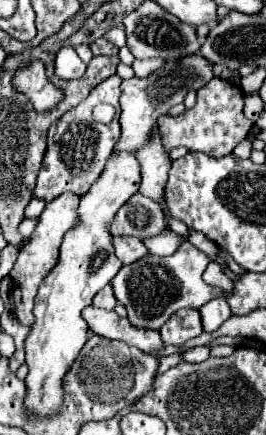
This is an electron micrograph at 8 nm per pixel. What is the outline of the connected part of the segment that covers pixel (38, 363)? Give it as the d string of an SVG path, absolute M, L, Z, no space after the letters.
M121 152L107 160L107 166L99 180L91 186L87 194L81 196L79 202L79 220L67 232L61 244L61 258L57 266L47 274L47 280L39 286L35 298L35 324L25 340L25 356L29 374L25 378L27 398L25 406L29 414L35 418L57 414L63 400L63 376L77 358L79 350L87 342L87 322L81 312L91 304L91 298L111 282L111 278L121 270L121 260L115 256L115 248L111 244L113 234L109 232L111 220L115 220L117 210L139 190L139 162L133 154Z

